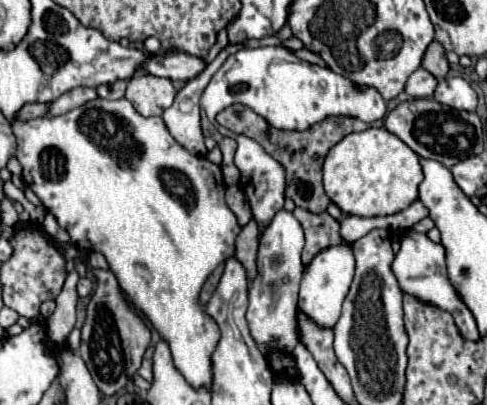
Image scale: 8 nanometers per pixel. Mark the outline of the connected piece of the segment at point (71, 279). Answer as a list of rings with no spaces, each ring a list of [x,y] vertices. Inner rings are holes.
[[[71,271],[65,279],[65,285],[61,289],[61,293],[57,295],[55,303],[55,313],[47,319],[47,341],[49,341],[49,349],[59,349],[65,345],[67,335],[71,333],[73,325],[75,325],[75,305],[77,305],[77,273]]]

